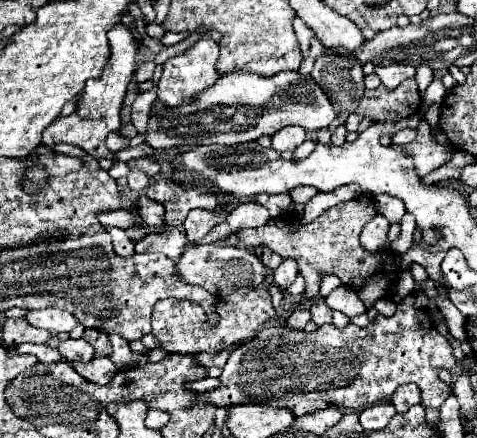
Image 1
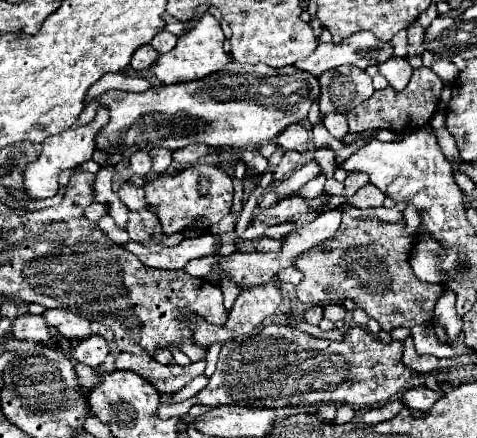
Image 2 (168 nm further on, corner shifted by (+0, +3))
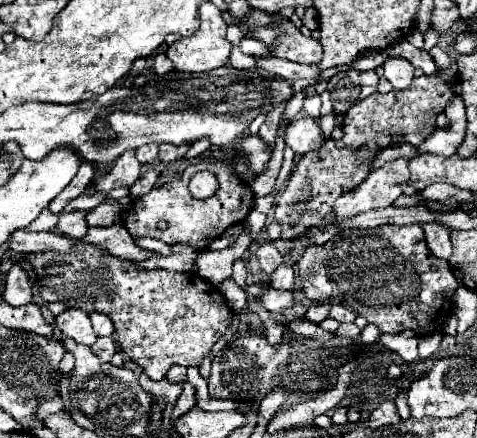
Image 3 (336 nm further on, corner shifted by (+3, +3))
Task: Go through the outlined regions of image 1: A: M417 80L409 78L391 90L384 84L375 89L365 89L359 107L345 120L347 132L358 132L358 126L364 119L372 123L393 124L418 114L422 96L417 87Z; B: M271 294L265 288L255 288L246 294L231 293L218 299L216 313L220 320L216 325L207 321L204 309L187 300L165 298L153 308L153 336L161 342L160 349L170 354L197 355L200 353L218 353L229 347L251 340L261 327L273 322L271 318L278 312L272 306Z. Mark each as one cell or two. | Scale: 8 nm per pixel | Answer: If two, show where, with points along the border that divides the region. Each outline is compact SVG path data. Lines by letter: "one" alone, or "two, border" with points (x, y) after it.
A: one
B: one

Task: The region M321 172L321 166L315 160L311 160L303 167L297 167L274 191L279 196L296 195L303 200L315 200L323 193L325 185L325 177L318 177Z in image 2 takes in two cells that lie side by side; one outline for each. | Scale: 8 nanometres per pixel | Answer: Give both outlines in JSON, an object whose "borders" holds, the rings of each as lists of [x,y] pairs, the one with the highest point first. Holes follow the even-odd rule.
{"borders":[[[[311,160],[303,165],[303,167],[297,167],[290,176],[287,176],[282,183],[277,185],[277,188],[274,191],[276,191],[279,196],[292,194],[295,190],[302,187],[302,185],[305,185],[308,181],[316,178],[321,172],[321,166],[319,166],[315,160]]],[[[318,177],[313,178],[311,181],[308,181],[308,183],[305,183],[305,185],[302,185],[298,190],[295,190],[292,194],[286,194],[284,197],[292,197],[292,195],[296,195],[298,197],[301,197],[303,200],[315,200],[316,197],[320,197],[320,195],[323,193],[325,185],[325,177]]]]}

